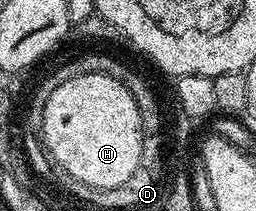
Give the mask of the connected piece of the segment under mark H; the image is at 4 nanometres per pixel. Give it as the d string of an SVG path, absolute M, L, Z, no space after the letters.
M74 77L66 81L57 95L50 98L50 112L40 116L47 133L48 146L51 148L48 158L57 162L56 166L87 186L103 190L121 185L131 177L139 165L140 154L137 151L137 111L132 109L129 95L124 95L110 80Z

